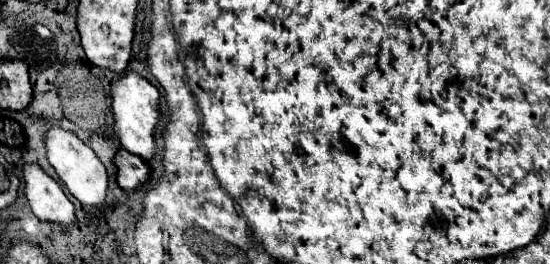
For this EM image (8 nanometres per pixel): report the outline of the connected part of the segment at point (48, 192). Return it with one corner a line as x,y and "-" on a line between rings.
24,164
22,180
28,204
40,220
58,222
62,226
70,226
76,220
74,206
62,192
60,184
52,180
38,164

